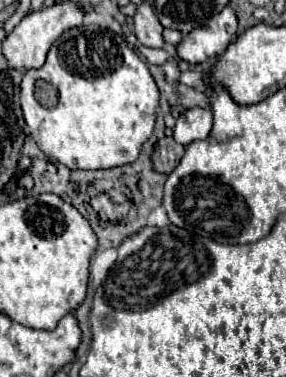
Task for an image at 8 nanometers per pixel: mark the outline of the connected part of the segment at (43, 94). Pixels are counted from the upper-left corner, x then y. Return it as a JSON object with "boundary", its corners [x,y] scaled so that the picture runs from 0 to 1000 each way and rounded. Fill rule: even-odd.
{"boundary":[[[297,64],[213,90],[178,122],[164,164],[129,186],[87,191],[73,218],[73,292],[115,371],[164,419],[248,451],[402,446],[472,430],[493,387],[521,371],[556,292],[556,239],[514,170],[444,122],[430,95],[332,64]]]}

